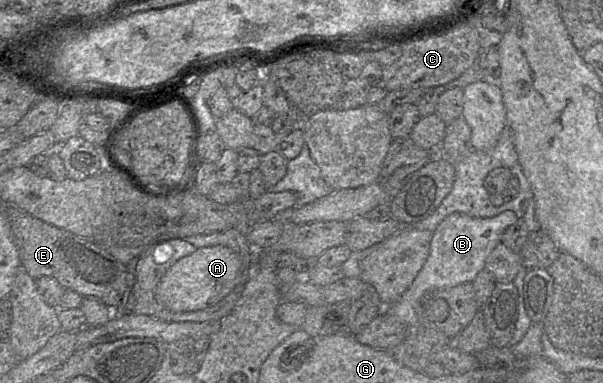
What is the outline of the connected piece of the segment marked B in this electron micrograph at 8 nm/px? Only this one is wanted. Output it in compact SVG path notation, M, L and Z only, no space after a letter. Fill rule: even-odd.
M506 211L490 218L475 218L463 213L448 215L433 231L429 255L401 298L392 305L385 306L383 312L392 314L409 327L416 326L416 304L422 295L433 289L455 287L462 283L472 283L485 268L487 257L500 243L504 231L518 222L516 214Z

